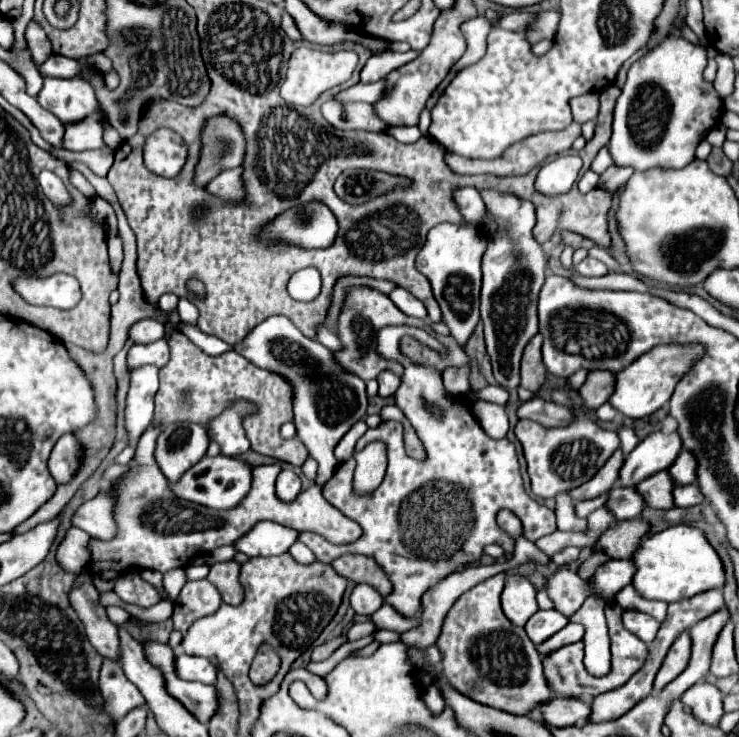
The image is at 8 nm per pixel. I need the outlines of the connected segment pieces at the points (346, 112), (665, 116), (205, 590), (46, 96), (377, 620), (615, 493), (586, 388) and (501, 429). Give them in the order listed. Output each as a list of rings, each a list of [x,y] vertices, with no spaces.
[[[325,102],[321,106],[323,118],[341,130],[367,130],[367,132],[385,132],[387,124],[375,118],[371,104],[347,104],[341,106],[337,102]]]
[[[665,36],[657,46],[631,64],[627,72],[627,82],[621,88],[613,112],[613,136],[609,142],[609,152],[617,166],[633,166],[635,172],[665,166],[665,168],[683,168],[695,158],[695,148],[705,140],[707,132],[719,122],[723,114],[723,100],[717,96],[713,84],[703,78],[707,66],[707,38],[701,36],[697,44],[687,42],[681,36]]]
[[[207,580],[187,582],[173,602],[173,622],[175,630],[185,634],[189,626],[203,616],[213,614],[221,606],[221,596],[213,584]]]
[[[45,78],[37,100],[43,108],[53,112],[63,124],[81,122],[83,118],[101,112],[93,86],[81,78]]]
[[[383,604],[381,610],[377,610],[373,616],[371,616],[371,622],[375,624],[375,628],[379,630],[393,630],[397,634],[403,634],[407,630],[411,630],[413,626],[420,624],[420,618],[409,619],[403,618],[401,614],[397,614],[389,604]]]
[[[615,486],[613,490],[609,490],[605,506],[621,522],[621,520],[637,518],[641,514],[641,510],[643,510],[643,500],[641,500],[641,496],[637,494],[635,488],[619,488],[619,486]]]
[[[595,370],[587,376],[585,384],[579,388],[579,396],[583,406],[589,410],[597,410],[601,404],[607,402],[615,384],[615,374],[607,370]]]
[[[477,400],[473,402],[473,414],[479,420],[479,424],[483,426],[483,430],[491,436],[491,438],[505,438],[507,430],[509,430],[509,418],[503,406],[493,404],[493,402],[485,402],[485,400]]]

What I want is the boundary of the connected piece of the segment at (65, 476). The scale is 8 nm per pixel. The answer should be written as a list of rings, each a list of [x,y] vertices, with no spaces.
[[[63,434],[55,444],[49,456],[49,472],[55,482],[63,484],[73,478],[75,470],[79,468],[79,446],[71,434]]]

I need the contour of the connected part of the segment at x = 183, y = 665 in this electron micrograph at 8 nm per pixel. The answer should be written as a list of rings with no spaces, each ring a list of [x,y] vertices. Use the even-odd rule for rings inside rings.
[[[175,656],[175,672],[183,680],[197,680],[203,684],[215,684],[215,666],[201,656]]]

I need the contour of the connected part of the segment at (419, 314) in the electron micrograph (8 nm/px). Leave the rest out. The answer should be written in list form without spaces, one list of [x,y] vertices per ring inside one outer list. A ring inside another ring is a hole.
[[[397,286],[397,288],[389,294],[389,298],[393,300],[393,304],[395,304],[403,314],[415,316],[415,318],[427,318],[427,310],[425,310],[423,302],[421,302],[419,298],[415,298],[409,290]]]

